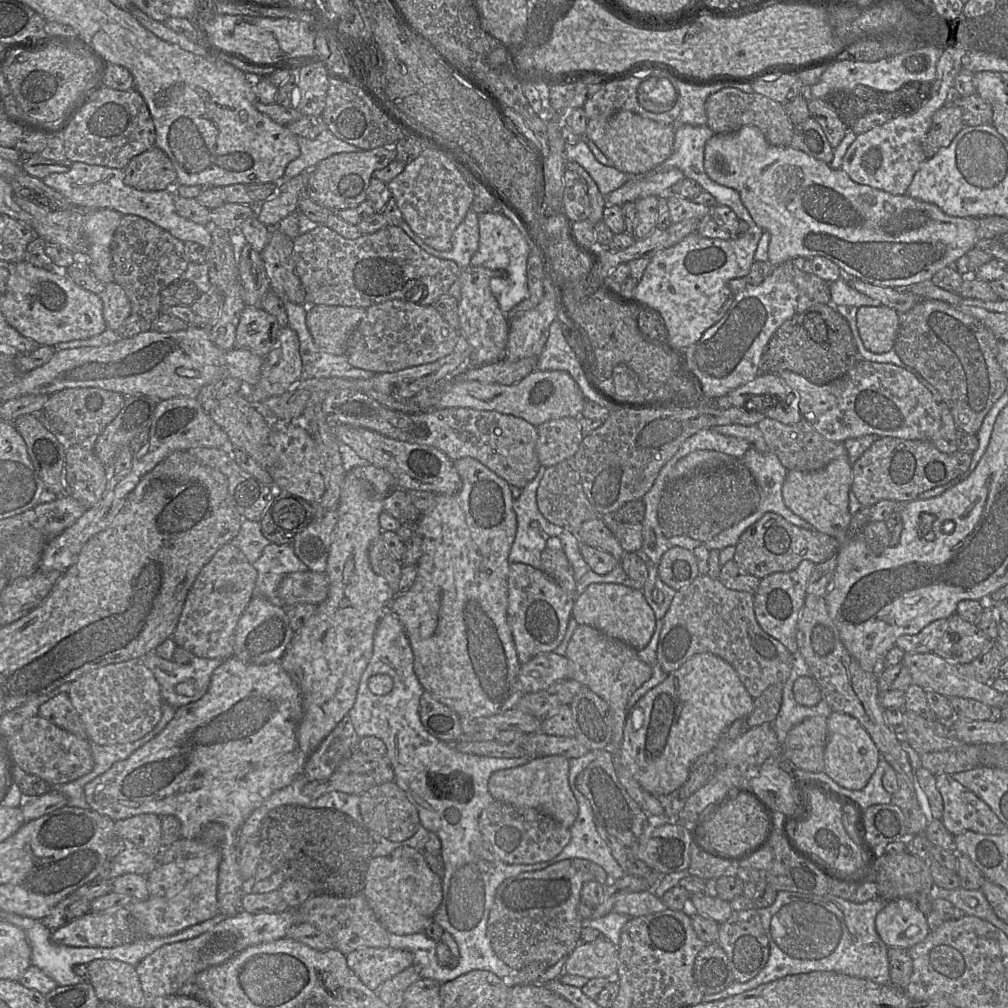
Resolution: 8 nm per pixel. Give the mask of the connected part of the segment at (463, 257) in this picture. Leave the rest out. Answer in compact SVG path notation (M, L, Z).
M470 209L452 236L452 248L449 251L438 251L428 246L415 234L405 221L398 225L419 247L427 253L441 259L452 260L463 270L470 266L470 260L479 245L478 214Z

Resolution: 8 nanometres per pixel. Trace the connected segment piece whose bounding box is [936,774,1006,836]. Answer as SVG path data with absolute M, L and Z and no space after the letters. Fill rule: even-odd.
M937 775L936 786L943 799L941 821L953 836L965 831L1002 834L1006 825L982 799L957 782L952 775Z

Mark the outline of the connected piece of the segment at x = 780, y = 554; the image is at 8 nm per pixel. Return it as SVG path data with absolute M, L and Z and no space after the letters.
M767 512L742 533L733 560L744 574L763 579L776 572L791 572L804 560L822 563L836 554L839 545L839 541L828 534L797 527L779 514Z

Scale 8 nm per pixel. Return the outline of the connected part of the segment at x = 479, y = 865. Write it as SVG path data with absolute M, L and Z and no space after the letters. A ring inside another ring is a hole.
M390 606L386 610L377 626L373 655L361 677L353 707L309 756L302 773L290 785L274 792L248 817L240 829L240 838L247 839L247 842L252 837L259 838L264 817L271 810L284 805L335 809L366 827L359 808L361 795L330 791L312 799L303 793L303 789L311 782L328 779L343 761L359 750L361 738L375 736L381 739L387 748L386 756L394 771L394 781L415 805L421 825L414 836L401 842L392 842L368 829L374 841L371 856L387 856L395 849L405 846L424 851L429 832L438 836L445 871L442 878L443 898L434 915L434 921L453 936L458 944L460 957L456 966L441 965L436 957L438 943L425 932L408 935L390 933L389 946L410 951L414 955L413 964L419 967L423 979L433 979L444 984L472 970L485 970L508 981L518 971L497 956L487 935L487 922L497 888L506 879L520 873L551 866L552 859L536 864L503 862L486 848L478 820L481 812L495 801L488 791L490 776L499 770L523 766L532 758L495 758L461 753L454 743L439 740L424 727L420 717L420 698L425 689L414 672L414 654L410 641L398 615ZM376 674L387 674L393 679L394 688L390 693L377 695L370 690L369 680Z

